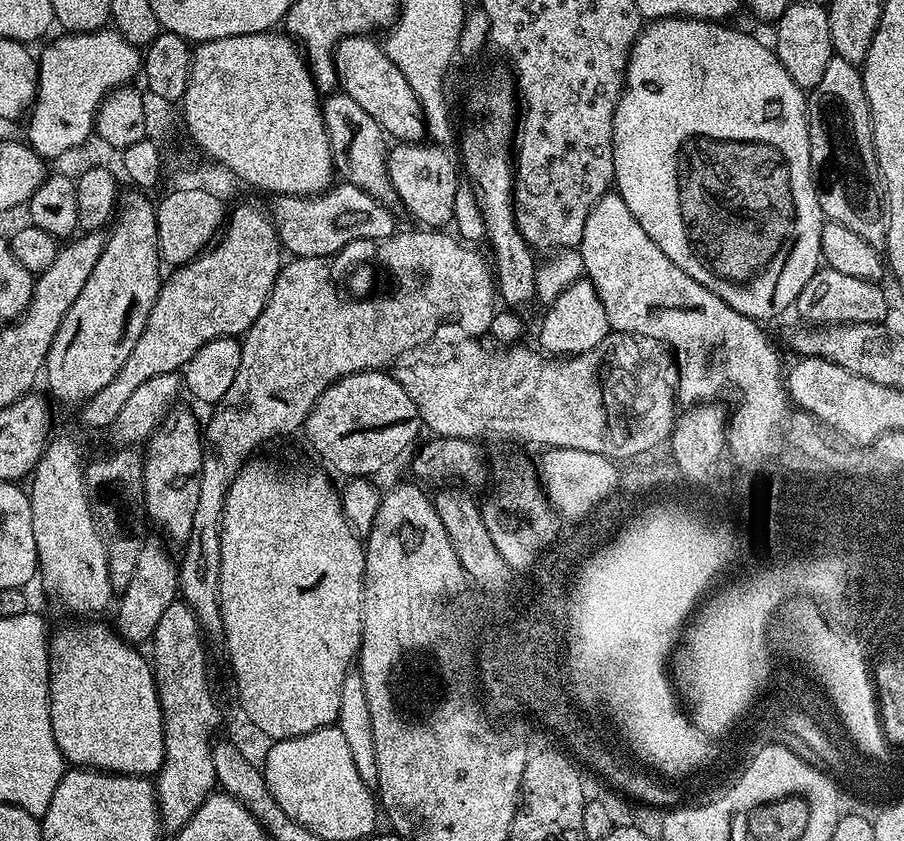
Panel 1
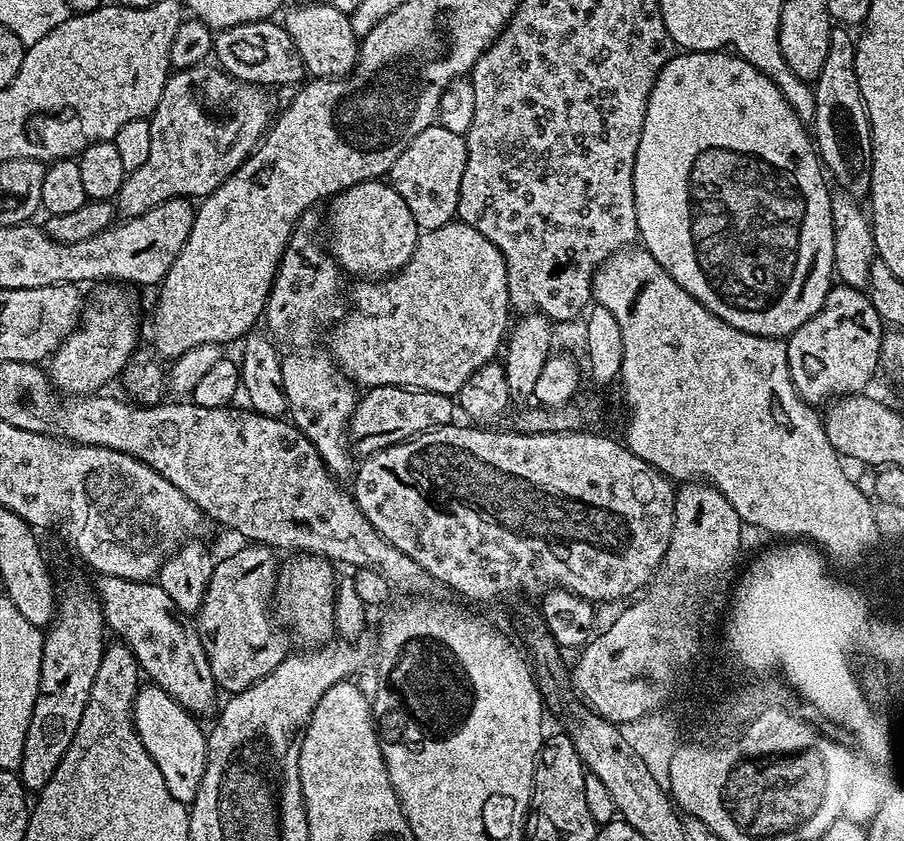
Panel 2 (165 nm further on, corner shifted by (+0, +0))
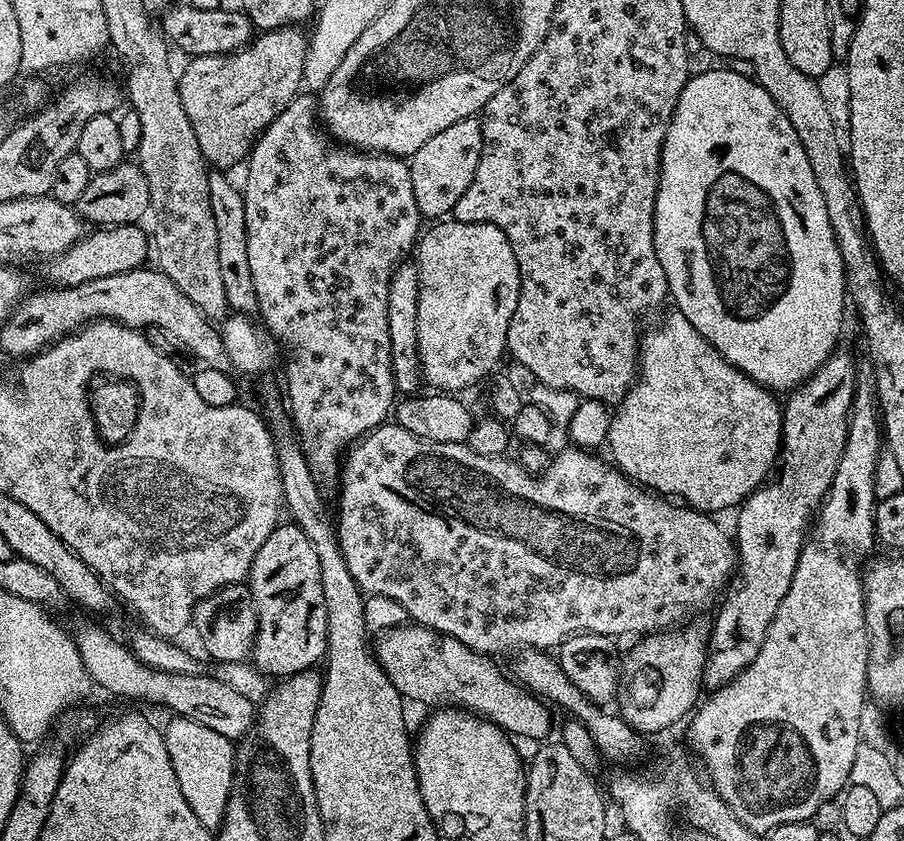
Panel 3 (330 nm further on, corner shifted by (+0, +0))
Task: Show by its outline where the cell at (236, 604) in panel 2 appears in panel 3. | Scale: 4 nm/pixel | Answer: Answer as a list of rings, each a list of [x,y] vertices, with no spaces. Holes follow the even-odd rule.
[[[295,522],[284,523],[281,523],[272,531],[270,538],[266,538],[266,542],[262,542],[262,550],[258,550],[258,554],[254,554],[254,562],[250,566],[246,581],[246,587],[252,594],[252,604],[256,607],[256,637],[252,643],[250,660],[268,678],[273,678],[273,676],[283,678],[293,676],[299,672],[307,672],[313,666],[316,666],[319,660],[321,663],[325,659],[328,650],[328,611],[326,610],[326,598],[322,598],[322,570],[318,570],[318,557],[314,552],[310,539],[307,538],[302,529]]]

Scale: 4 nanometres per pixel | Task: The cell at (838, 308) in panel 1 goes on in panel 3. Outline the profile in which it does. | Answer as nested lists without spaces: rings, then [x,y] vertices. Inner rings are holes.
[[[837,350],[822,362],[810,379],[787,393],[783,401],[784,438],[778,471],[751,492],[735,513],[738,571],[710,627],[708,661],[704,663],[705,689],[715,690],[728,684],[739,672],[746,670],[746,666],[758,658],[758,650],[762,650],[766,630],[770,630],[778,605],[786,598],[786,590],[790,590],[790,578],[794,578],[814,513],[824,503],[838,470],[848,437],[857,375],[858,364],[852,361],[851,354]]]

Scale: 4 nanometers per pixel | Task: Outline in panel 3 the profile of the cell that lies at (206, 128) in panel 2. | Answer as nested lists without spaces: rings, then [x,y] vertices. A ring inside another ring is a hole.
[[[296,26],[261,31],[236,52],[191,57],[179,73],[182,110],[194,126],[200,153],[213,169],[229,170],[241,163],[257,136],[301,91],[308,36],[300,31]]]

